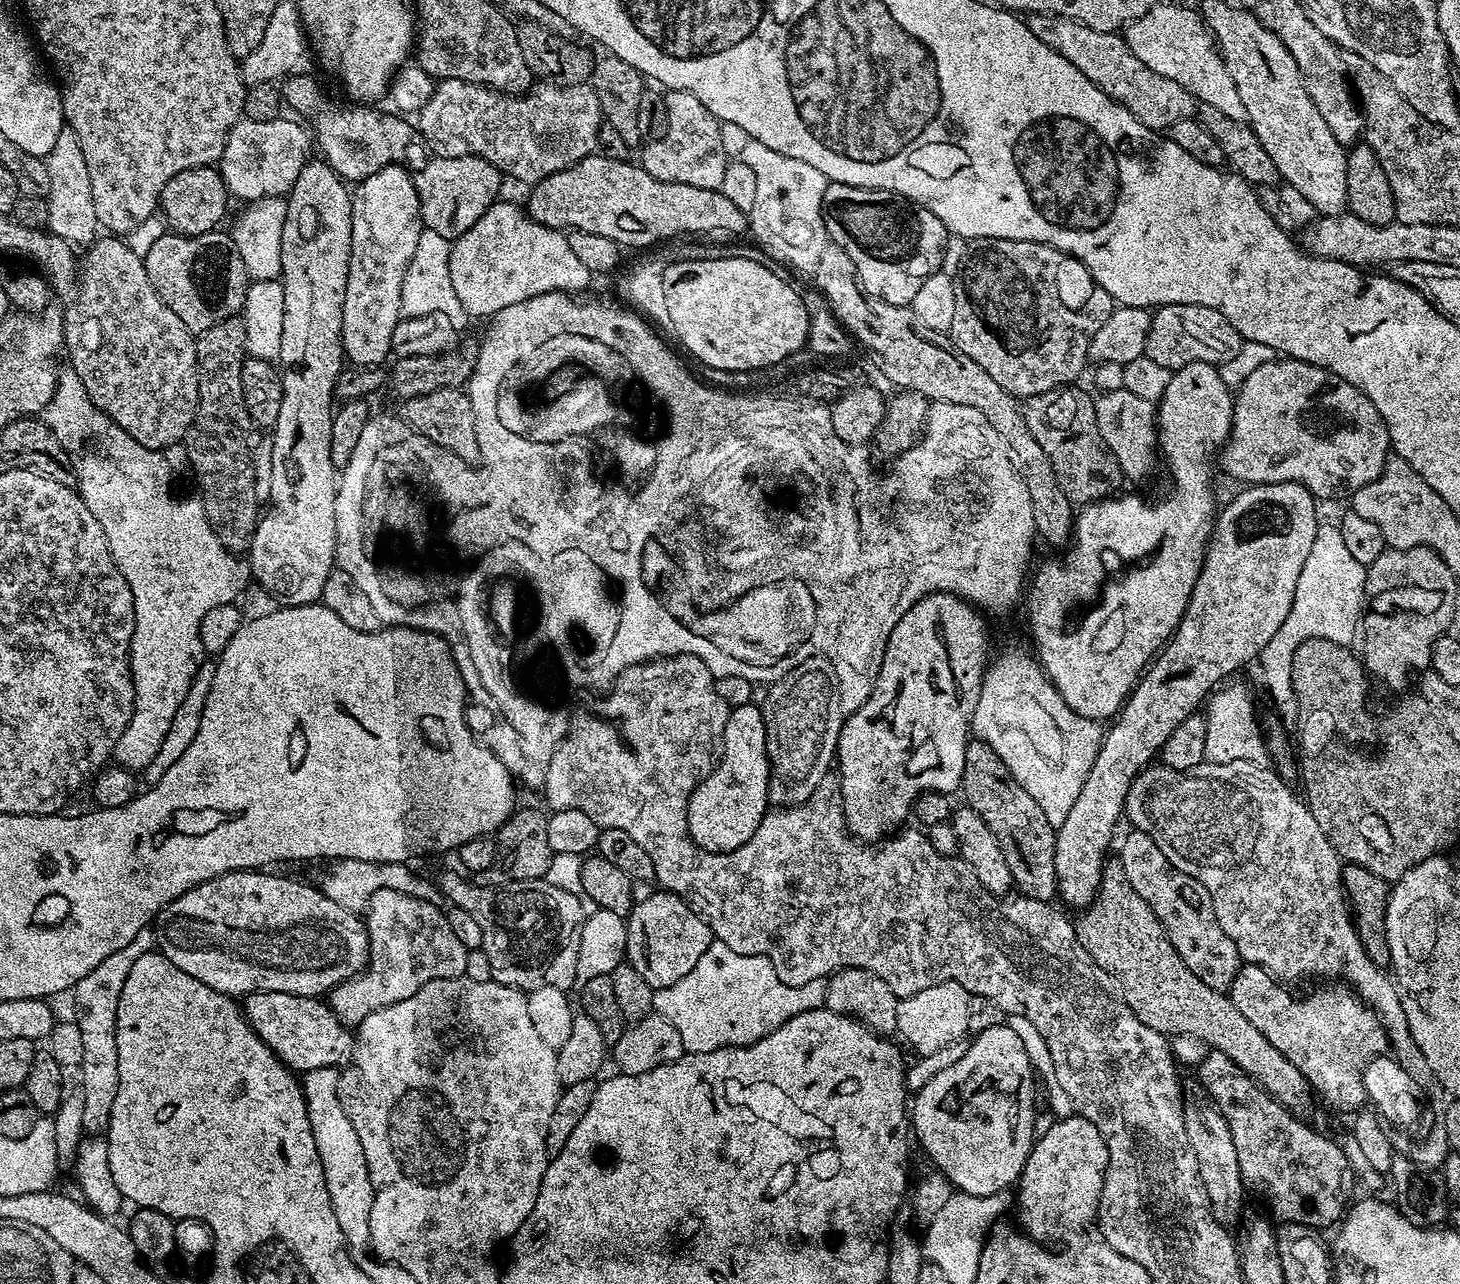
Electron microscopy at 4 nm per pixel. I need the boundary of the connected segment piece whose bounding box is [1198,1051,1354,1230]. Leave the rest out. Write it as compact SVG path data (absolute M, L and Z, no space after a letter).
M1209 1051L1207 1055L1208 1057L1200 1064L1198 1079L1201 1089L1206 1093L1208 1099L1216 1105L1216 1108L1222 1114L1222 1118L1226 1120L1226 1126L1230 1128L1230 1138L1234 1140L1234 1150L1238 1152L1238 1170L1242 1170L1245 1189L1252 1191L1253 1188L1256 1192L1264 1192L1264 1200L1268 1203L1269 1210L1277 1216L1277 1221L1301 1224L1313 1230L1321 1230L1320 1228L1328 1227L1331 1229L1333 1226L1339 1225L1342 1217L1345 1215L1346 1209L1349 1207L1350 1199L1348 1200L1348 1195L1352 1192L1352 1180L1354 1181L1354 1173L1352 1167L1348 1164L1348 1159L1346 1158L1343 1147L1341 1147L1339 1143L1335 1144L1330 1137L1323 1136L1320 1132L1315 1132L1310 1125L1303 1124L1303 1122L1296 1117L1299 1115L1293 1114L1289 1109L1285 1108L1283 1104L1278 1103L1269 1092L1264 1091L1256 1081L1251 1080L1237 1064L1230 1062L1230 1058L1226 1058L1226 1054Z

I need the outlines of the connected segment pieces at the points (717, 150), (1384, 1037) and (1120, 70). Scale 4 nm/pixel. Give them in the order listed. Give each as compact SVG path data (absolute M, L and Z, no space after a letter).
M686 90L664 92L666 102L666 134L662 138L647 141L644 153L638 157L640 167L658 178L658 182L682 182L682 186L702 186L719 190L725 177L730 157L722 148L721 121L694 94Z
M1241 963L1240 972L1234 978L1232 987L1227 989L1226 995L1232 999L1234 1006L1242 1010L1242 1015L1306 1078L1309 1089L1316 1092L1332 1108L1340 1112L1355 1113L1363 1109L1366 1104L1364 1091L1364 1067L1375 1056L1383 1056L1389 1051L1390 1041L1384 1023L1380 1021L1380 1013L1364 1003L1353 989L1343 983L1336 982L1333 988L1316 988L1308 992L1299 1000L1292 992L1287 992L1285 985L1272 976L1265 968L1257 964Z
M1041 12L1029 15L1026 23L1039 40L1062 54L1070 66L1078 66L1078 70L1082 70L1082 74L1086 74L1086 78L1098 86L1098 90L1114 98L1116 104L1126 106L1126 110L1130 110L1130 114L1134 114L1142 126L1170 130L1174 122L1190 120L1197 115L1198 102L1195 98L1185 88L1178 86L1178 82L1162 74L1154 74L1154 70L1150 70L1150 66L1146 66L1146 62L1142 62L1142 58L1130 50L1123 35L1090 30L1090 26L1082 26L1082 22Z

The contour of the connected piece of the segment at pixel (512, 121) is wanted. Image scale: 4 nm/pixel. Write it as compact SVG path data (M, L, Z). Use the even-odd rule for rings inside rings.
M441 80L435 85L430 100L418 113L420 133L428 139L438 154L481 156L505 177L513 176L525 186L537 184L542 178L566 170L582 162L582 158L593 155L600 143L600 125L605 119L598 94L588 84L543 83L537 83L523 94L509 94L489 88L486 84L467 84L465 80Z

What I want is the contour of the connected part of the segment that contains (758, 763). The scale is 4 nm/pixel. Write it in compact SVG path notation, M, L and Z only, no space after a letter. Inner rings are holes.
M759 703L743 704L731 709L726 718L724 737L720 739L718 763L712 773L692 791L688 799L688 833L694 843L707 852L738 850L758 830L770 811L768 802L768 751L766 750L766 722Z

